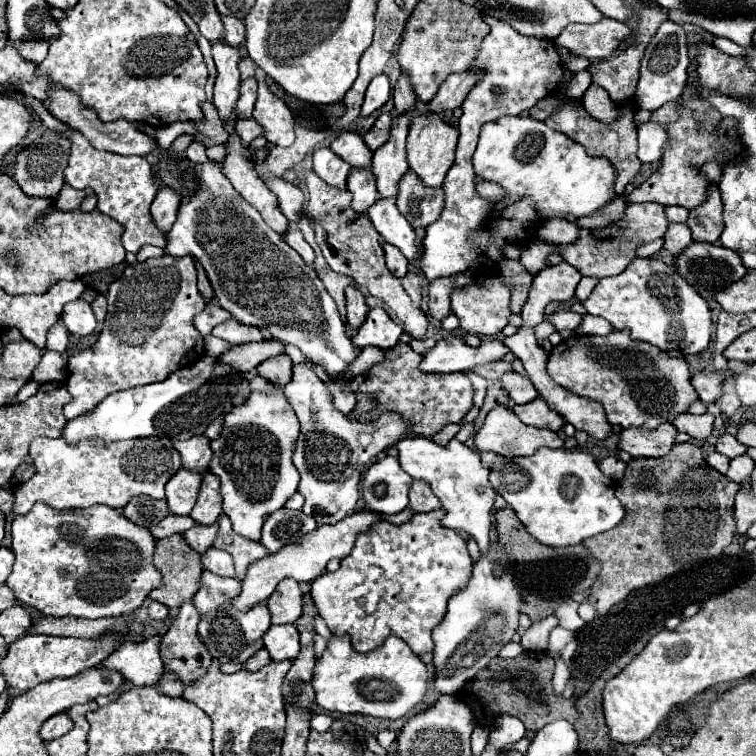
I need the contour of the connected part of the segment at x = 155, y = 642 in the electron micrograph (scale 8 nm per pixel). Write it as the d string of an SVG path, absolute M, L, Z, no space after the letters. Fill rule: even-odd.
M160 635L148 637L140 645L120 645L120 649L116 649L102 665L120 671L128 681L138 687L154 687L164 673L164 663L160 659Z

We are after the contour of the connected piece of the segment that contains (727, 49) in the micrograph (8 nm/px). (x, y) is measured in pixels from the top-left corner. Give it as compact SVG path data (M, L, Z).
M715 37L714 46L720 49L723 53L735 57L745 54L745 49L726 38Z

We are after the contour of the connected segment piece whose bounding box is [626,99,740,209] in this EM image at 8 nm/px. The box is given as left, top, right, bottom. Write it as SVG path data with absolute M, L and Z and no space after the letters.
M684 99L678 101L678 109L680 109L678 121L664 127L672 135L672 145L668 145L668 149L664 149L662 167L648 181L644 181L640 187L636 187L636 191L628 193L626 203L654 201L654 203L660 203L666 207L682 205L686 209L692 209L706 199L706 189L708 189L708 181L700 173L700 167L710 161L718 161L718 163L732 161L740 153L740 143L736 139L728 139L726 135L720 135L716 131L718 123L720 123L720 117L716 117L716 113L708 113L708 119L700 127L700 125L696 125L692 111L686 109Z

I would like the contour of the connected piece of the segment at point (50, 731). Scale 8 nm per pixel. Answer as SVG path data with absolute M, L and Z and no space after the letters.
M58 713L54 717L50 717L44 725L42 725L42 735L44 735L44 741L52 741L52 739L58 739L62 735L66 735L70 729L74 727L72 719L68 717L68 713Z

